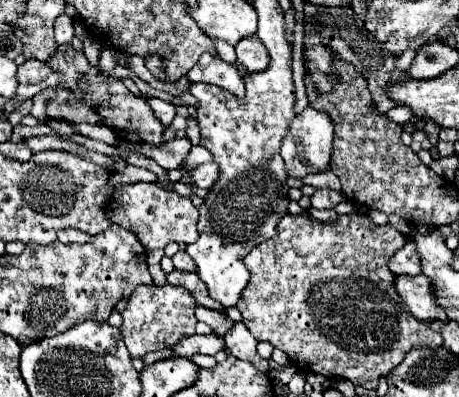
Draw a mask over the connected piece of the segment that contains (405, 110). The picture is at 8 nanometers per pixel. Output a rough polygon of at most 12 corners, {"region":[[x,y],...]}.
{"region":[[398,106],[387,113],[387,117],[399,124],[413,119],[407,106]]}

